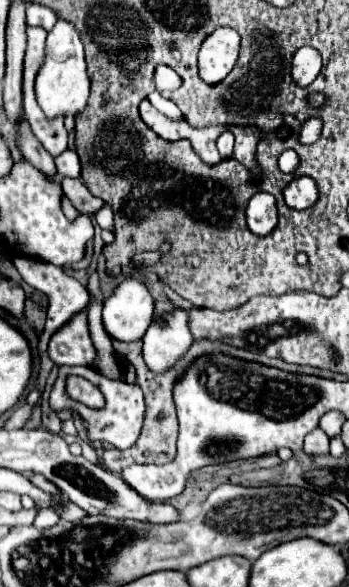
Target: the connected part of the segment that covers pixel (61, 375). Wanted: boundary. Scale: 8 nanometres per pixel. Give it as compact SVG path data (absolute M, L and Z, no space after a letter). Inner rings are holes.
M62 366L60 372L58 372L58 378L54 382L54 388L50 392L50 408L54 412L60 412L60 410L70 410L70 412L76 412L80 414L80 418L86 422L86 432L88 432L88 438L90 440L100 440L100 442L108 442L120 450L124 448L130 448L138 434L140 434L140 428L142 428L142 414L144 414L144 396L142 396L142 390L124 382L124 380L112 380L112 378L106 378L102 376L96 368L90 368L90 366ZM68 374L76 374L76 376L84 376L86 380L90 380L106 398L106 406L102 410L88 408L84 404L78 404L78 402L72 402L66 398L64 394L64 380Z

